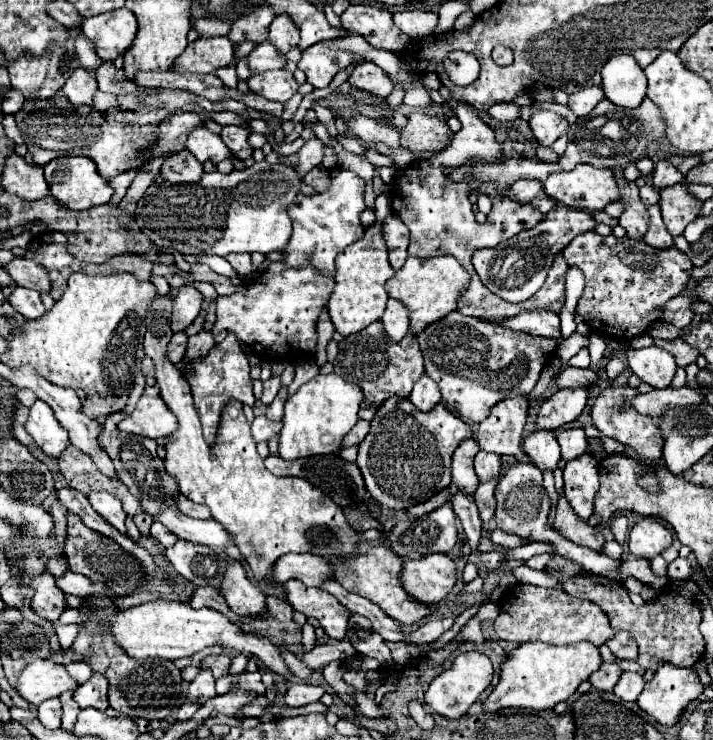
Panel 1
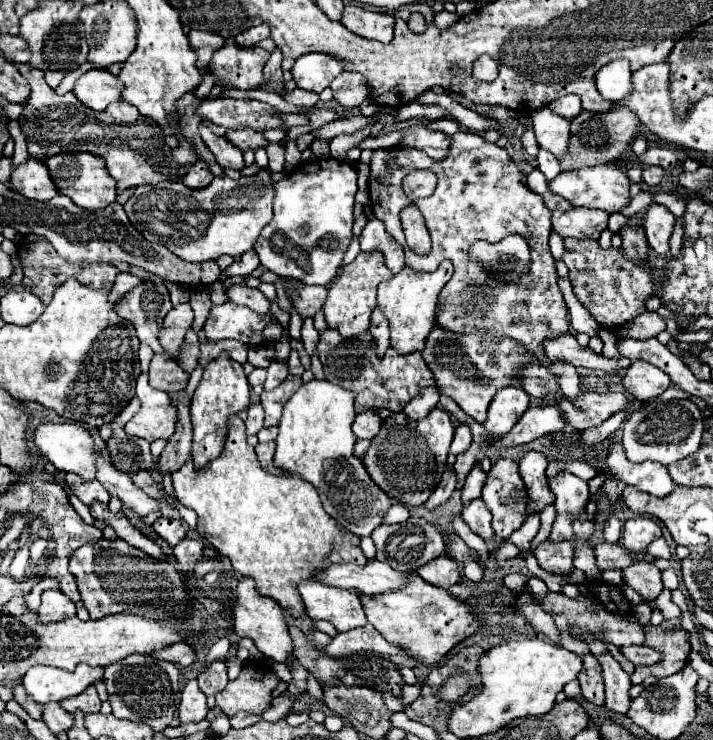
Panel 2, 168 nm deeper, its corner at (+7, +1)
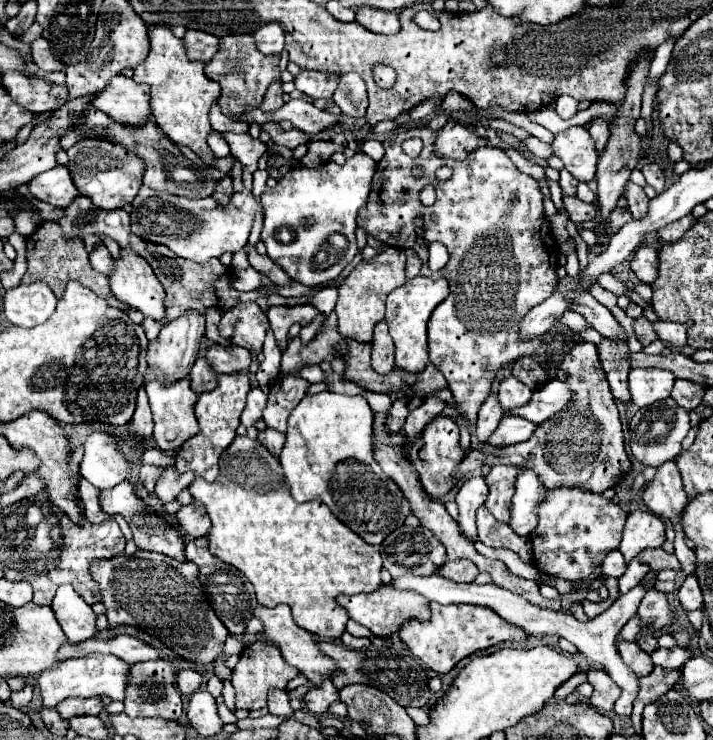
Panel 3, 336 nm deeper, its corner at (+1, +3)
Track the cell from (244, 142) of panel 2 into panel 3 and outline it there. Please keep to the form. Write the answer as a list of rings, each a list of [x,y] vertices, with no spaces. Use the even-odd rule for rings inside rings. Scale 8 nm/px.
[[[272,125],[272,141],[276,145],[282,145],[282,147],[288,147],[288,149],[296,149],[298,145],[306,145],[312,137],[308,133],[300,133],[300,129],[290,129],[290,131],[284,131],[280,125]]]

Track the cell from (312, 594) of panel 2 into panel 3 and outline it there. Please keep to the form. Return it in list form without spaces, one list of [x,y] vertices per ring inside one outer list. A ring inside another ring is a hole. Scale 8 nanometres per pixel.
[[[388,585],[372,593],[338,597],[338,603],[350,613],[350,619],[366,625],[374,637],[388,637],[388,635],[394,637],[400,631],[400,625],[404,625],[404,621],[410,621],[410,619],[418,619],[418,621],[430,619],[430,601],[426,597],[418,597],[418,593],[412,593],[412,591],[390,589]]]

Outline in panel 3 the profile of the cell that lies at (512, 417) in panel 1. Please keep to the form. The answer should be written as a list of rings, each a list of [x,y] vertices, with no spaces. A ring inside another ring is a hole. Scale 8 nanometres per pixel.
[[[508,375],[500,381],[500,389],[498,389],[498,401],[502,405],[504,411],[510,411],[514,407],[522,407],[530,401],[532,397],[532,389],[522,385],[522,381],[518,381],[516,377]]]

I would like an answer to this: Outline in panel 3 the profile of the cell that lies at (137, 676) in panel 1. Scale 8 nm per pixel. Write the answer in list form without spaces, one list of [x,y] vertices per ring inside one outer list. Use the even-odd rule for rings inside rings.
[[[144,661],[136,663],[130,669],[130,683],[126,689],[126,715],[128,717],[160,717],[168,721],[176,721],[182,715],[182,697],[176,689],[176,673],[172,671],[168,661]]]

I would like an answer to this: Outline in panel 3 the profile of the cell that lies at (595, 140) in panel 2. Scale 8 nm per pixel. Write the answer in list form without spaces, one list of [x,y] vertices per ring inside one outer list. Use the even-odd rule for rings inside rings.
[[[592,119],[588,123],[588,133],[592,135],[594,143],[596,143],[596,151],[602,153],[604,151],[604,145],[608,141],[608,135],[610,135],[610,127],[608,127],[608,121],[606,119]]]

